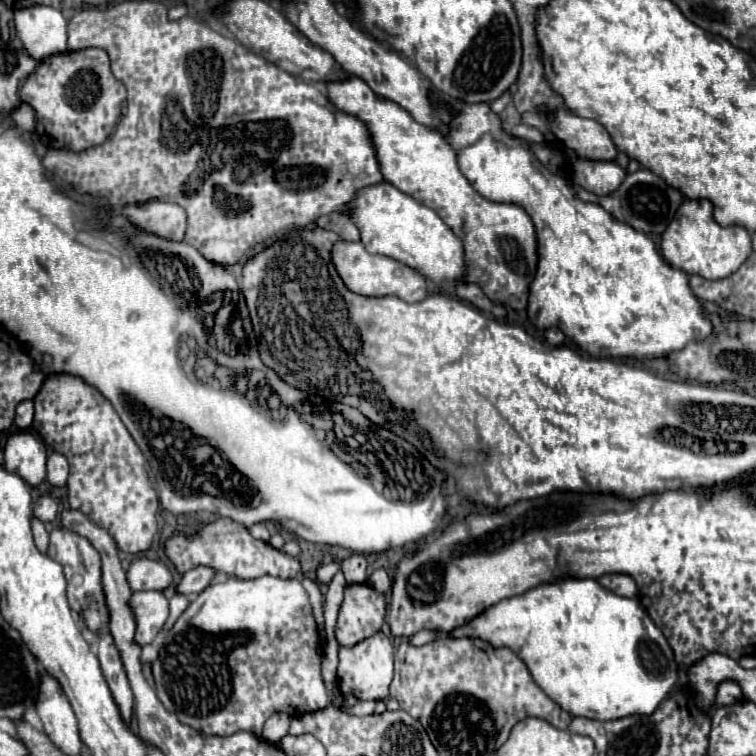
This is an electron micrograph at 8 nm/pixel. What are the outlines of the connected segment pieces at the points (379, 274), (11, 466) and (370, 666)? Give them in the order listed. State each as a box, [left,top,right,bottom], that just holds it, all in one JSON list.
[[332,240,428,302],[4,432,46,486],[338,632,394,700]]

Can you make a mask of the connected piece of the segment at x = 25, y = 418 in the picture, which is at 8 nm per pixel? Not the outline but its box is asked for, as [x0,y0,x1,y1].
[14,400,34,428]

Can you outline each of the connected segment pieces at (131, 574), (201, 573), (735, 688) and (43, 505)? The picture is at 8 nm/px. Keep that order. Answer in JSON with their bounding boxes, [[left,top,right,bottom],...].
[[126,558,172,590],[176,566,216,596],[716,682,742,706],[34,496,58,522]]

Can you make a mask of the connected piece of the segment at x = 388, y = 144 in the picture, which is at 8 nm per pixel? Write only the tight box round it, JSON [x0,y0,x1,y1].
[326,74,538,310]

